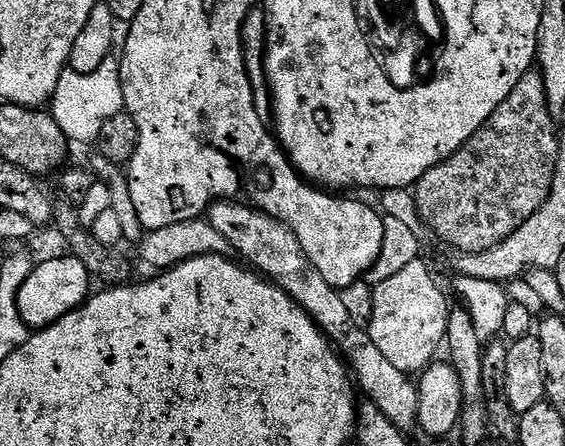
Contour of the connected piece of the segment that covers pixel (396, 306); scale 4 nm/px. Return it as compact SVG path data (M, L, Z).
M423 260L409 263L405 269L401 269L394 277L373 286L372 303L370 305L370 325L367 324L367 332L374 345L386 356L386 359L395 369L409 375L420 373L435 360L438 349L441 350L445 342L447 331L447 319L449 317L450 303L433 275L430 273Z

